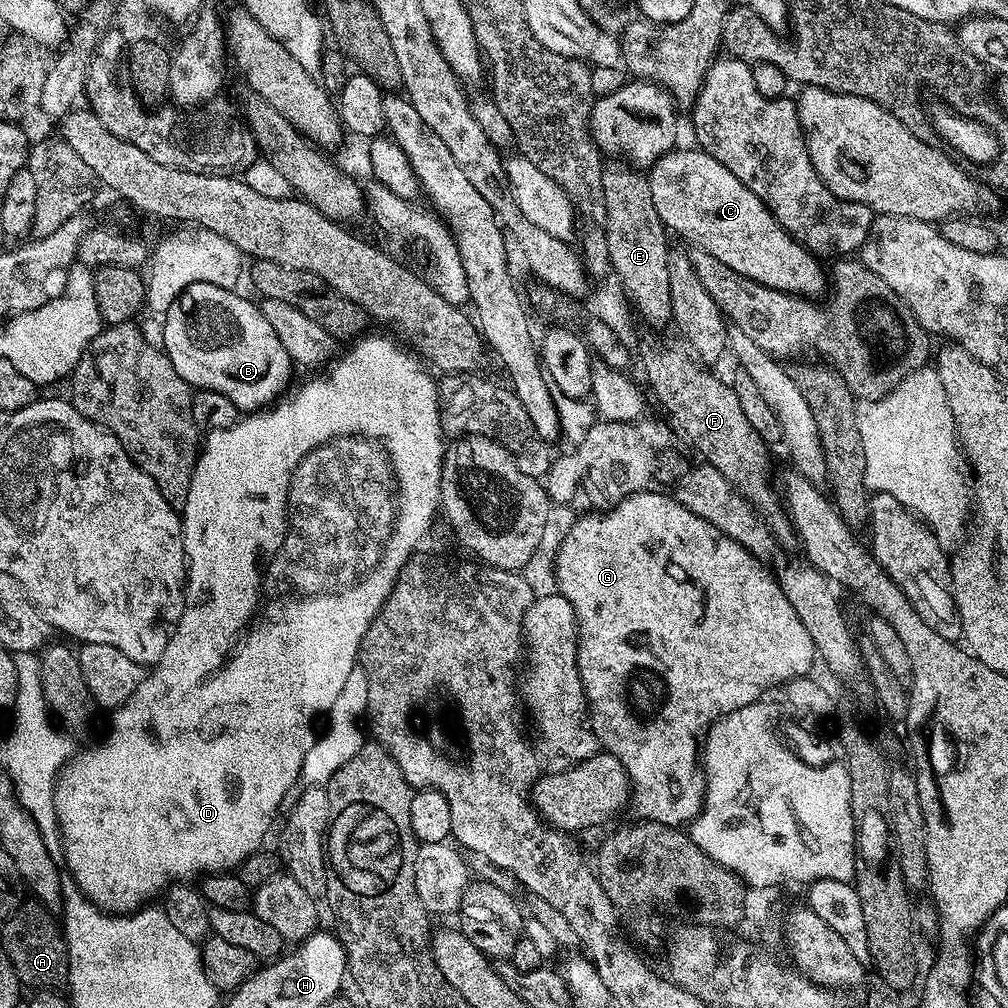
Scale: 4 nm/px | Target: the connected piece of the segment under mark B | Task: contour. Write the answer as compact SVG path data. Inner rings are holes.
M194 282L179 289L177 296L180 297L163 313L165 344L162 351L168 355L178 375L193 389L226 394L241 413L255 414L269 407L289 387L294 361L278 340L274 327L263 316L261 305L251 304L246 297L232 291L236 290L210 282Z

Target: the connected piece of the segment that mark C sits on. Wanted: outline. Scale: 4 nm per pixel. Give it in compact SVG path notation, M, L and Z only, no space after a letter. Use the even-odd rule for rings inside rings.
M673 150L658 158L651 165L647 173L648 185L650 186L650 198L654 198L654 210L658 210L658 218L664 223L669 233L681 236L689 240L689 245L706 250L706 254L714 254L718 262L726 262L730 270L758 282L762 286L770 286L774 290L791 292L794 296L816 298L820 291L826 288L826 272L820 269L821 261L813 256L807 248L803 248L787 230L775 220L763 202L718 158L703 150L696 152L680 152Z

